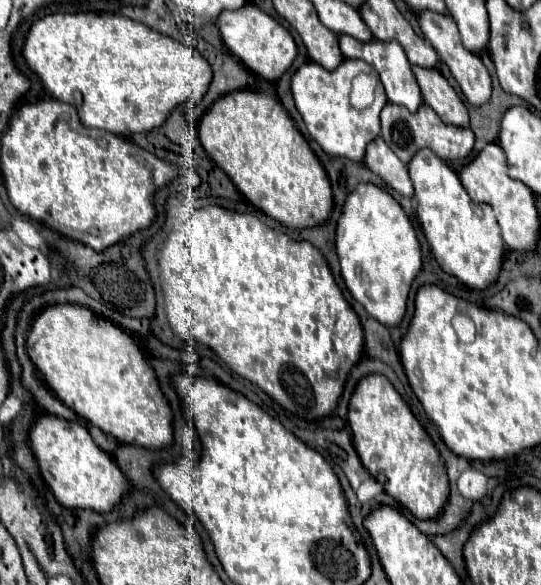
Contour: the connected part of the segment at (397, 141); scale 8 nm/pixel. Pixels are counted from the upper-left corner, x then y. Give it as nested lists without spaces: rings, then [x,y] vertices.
[[[388,102],[380,114],[380,120],[382,120],[382,130],[380,130],[382,140],[390,146],[390,150],[404,164],[408,164],[410,158],[420,148],[430,148],[442,160],[456,160],[456,158],[466,158],[474,146],[474,132],[470,128],[460,128],[460,126],[454,128],[454,126],[442,124],[442,120],[438,120],[436,112],[426,104],[422,104],[414,114],[410,114],[408,110]]]

